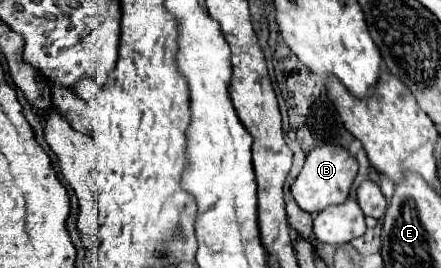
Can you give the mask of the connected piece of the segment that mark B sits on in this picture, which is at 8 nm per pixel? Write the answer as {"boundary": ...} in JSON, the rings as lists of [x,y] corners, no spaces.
{"boundary":[[[323,144],[319,148],[313,148],[307,154],[305,166],[303,166],[301,174],[297,176],[297,180],[293,182],[291,192],[301,210],[309,212],[311,216],[317,216],[321,210],[325,210],[329,206],[339,206],[347,200],[349,188],[351,188],[355,176],[357,176],[357,160],[347,150],[343,150],[335,144]]]}

